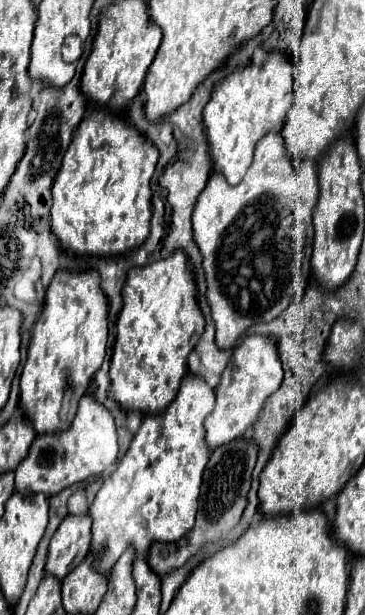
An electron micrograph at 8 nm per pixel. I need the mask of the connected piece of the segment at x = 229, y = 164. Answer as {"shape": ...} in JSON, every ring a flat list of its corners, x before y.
{"shape":[[272,53,268,57,268,63,250,63,248,67,234,71,214,87,212,99,204,107,202,123,214,171,222,173,230,185,238,185,246,175,256,143,268,131,282,129,284,117,294,101,292,75,294,67,288,57,282,53]]}

